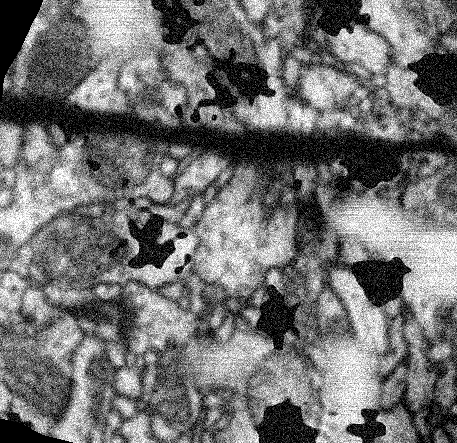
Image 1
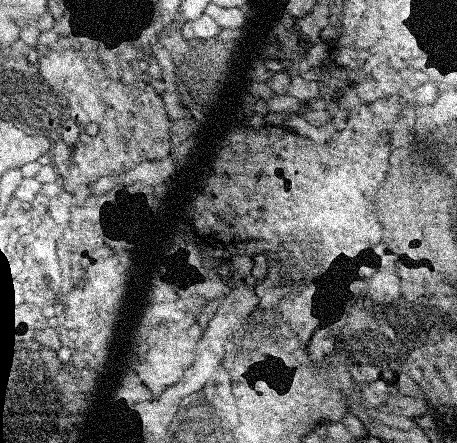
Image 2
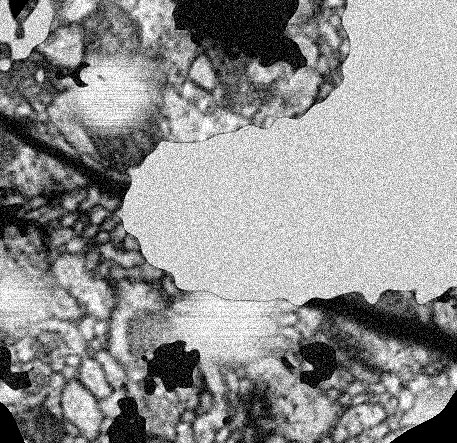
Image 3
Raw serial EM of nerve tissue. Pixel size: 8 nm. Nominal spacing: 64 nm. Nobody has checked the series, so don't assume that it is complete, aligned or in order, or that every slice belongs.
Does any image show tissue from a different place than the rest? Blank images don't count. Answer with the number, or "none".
1

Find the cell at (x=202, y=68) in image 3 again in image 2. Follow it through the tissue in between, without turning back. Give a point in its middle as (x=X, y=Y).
(x=385, y=287)

